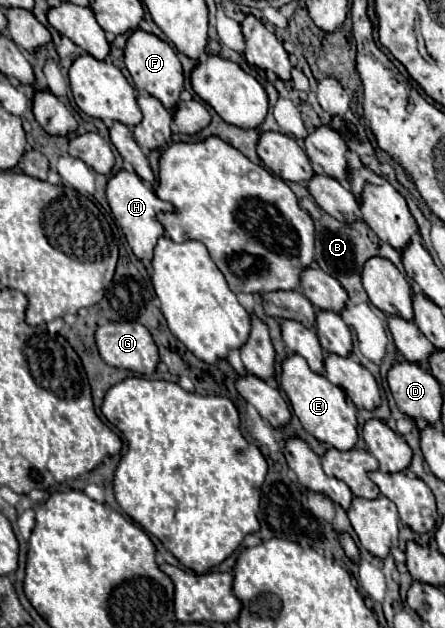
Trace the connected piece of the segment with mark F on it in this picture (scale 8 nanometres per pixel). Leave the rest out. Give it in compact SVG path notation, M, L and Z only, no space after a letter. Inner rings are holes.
M141 29L133 31L129 41L127 41L127 47L125 47L125 65L127 65L127 69L129 69L139 91L153 95L167 109L177 107L185 77L183 77L183 69L181 69L181 63L179 63L175 51L165 41L161 41L159 37L151 35L151 33L145 33Z

